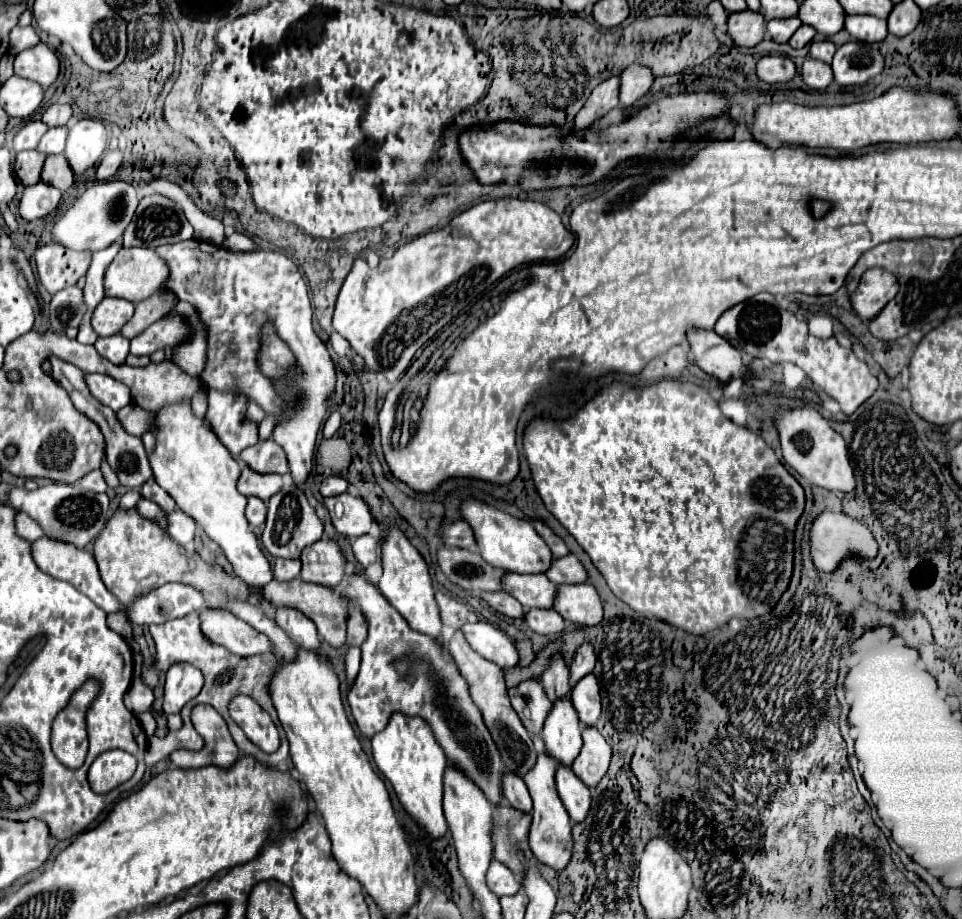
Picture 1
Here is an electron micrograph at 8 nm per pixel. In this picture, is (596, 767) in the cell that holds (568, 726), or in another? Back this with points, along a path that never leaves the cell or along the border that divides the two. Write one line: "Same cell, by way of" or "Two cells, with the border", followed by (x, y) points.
Two cells, with the border (571, 765), (574, 764), (575, 758), (579, 755), (579, 752), (583, 747), (582, 731), (584, 725)

